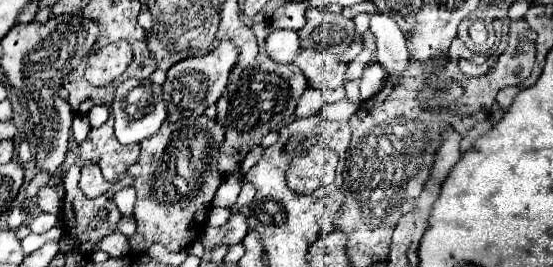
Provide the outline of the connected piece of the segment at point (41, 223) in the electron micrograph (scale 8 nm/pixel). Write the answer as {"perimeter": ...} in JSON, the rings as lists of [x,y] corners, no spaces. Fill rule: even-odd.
{"perimeter":[[[40,213],[30,224],[30,229],[34,233],[45,233],[53,228],[58,216],[52,213]]]}

